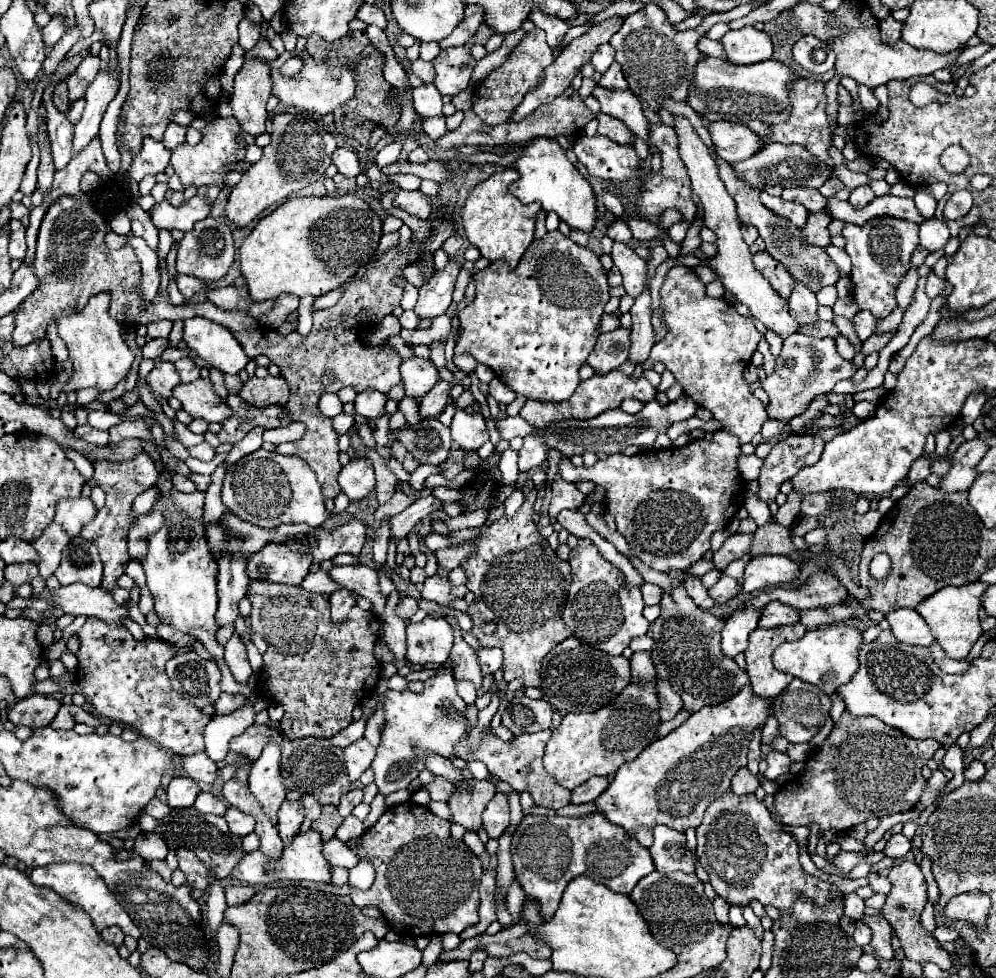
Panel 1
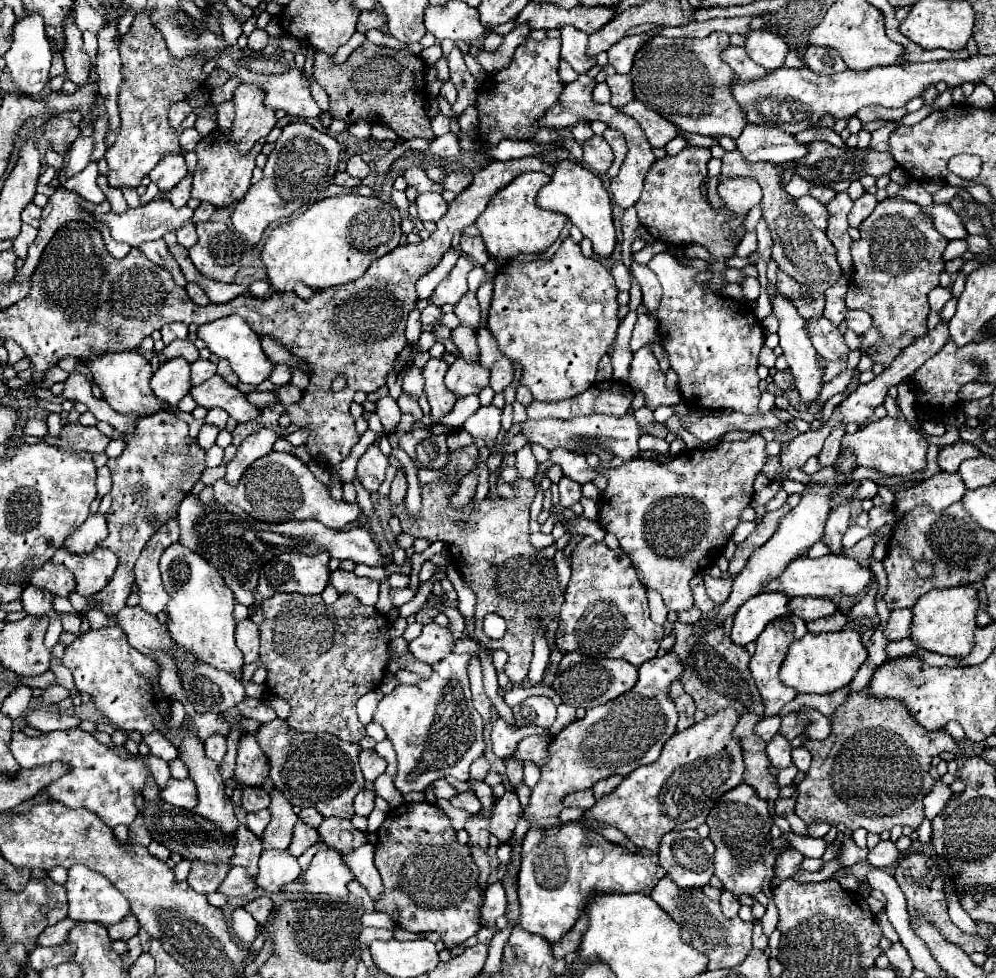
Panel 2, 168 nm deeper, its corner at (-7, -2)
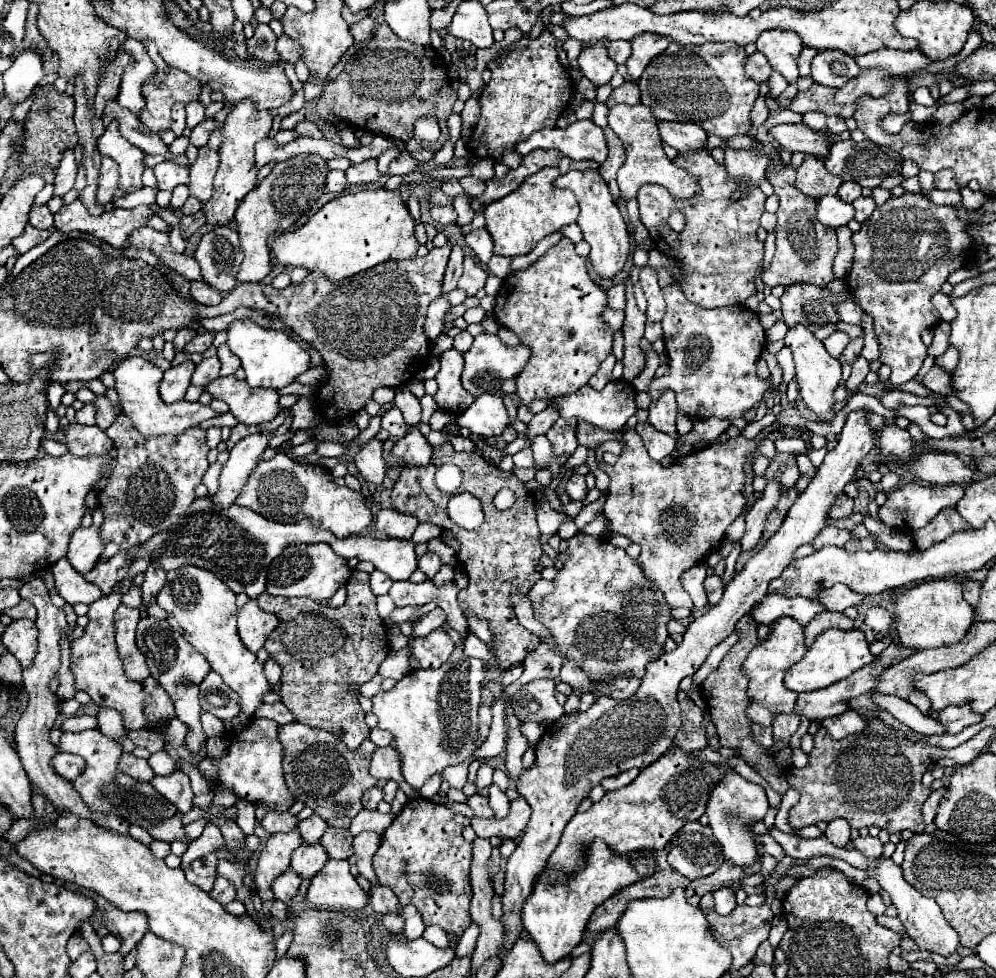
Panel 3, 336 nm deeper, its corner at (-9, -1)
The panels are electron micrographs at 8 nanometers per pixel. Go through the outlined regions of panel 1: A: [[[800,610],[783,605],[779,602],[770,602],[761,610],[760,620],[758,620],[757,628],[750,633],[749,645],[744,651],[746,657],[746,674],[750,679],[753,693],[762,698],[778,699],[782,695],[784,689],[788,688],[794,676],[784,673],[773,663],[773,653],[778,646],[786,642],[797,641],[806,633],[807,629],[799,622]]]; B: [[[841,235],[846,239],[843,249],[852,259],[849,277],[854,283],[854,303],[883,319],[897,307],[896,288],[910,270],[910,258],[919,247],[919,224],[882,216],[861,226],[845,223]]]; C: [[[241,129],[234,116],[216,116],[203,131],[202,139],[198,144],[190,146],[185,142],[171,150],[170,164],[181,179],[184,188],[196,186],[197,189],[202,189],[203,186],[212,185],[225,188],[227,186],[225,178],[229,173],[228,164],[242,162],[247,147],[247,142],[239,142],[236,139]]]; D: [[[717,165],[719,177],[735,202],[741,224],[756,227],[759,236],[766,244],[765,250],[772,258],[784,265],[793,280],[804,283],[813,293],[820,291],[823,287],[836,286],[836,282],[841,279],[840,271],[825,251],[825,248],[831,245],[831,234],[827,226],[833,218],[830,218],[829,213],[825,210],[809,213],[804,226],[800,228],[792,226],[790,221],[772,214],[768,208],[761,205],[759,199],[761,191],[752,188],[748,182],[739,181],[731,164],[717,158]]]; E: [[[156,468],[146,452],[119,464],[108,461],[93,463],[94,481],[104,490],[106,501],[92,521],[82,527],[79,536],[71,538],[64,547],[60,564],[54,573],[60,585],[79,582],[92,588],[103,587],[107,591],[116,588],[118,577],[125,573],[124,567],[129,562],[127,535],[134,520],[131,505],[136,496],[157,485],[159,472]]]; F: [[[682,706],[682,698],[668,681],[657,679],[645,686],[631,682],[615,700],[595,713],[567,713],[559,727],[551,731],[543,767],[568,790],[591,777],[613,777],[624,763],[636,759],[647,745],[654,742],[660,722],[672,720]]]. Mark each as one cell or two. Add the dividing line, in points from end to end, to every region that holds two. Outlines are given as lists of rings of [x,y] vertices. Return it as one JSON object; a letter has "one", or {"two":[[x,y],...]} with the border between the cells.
{"A":{"two":[[799,622],[774,626],[772,628],[757,628]]},"B":"one","C":"one","D":{"two":[[799,228],[800,235],[798,237],[802,243],[824,248]]},"E":{"two":[[79,536],[91,542],[97,549],[102,564],[100,586]]},"F":{"two":[[655,682],[658,715],[661,720]]}}

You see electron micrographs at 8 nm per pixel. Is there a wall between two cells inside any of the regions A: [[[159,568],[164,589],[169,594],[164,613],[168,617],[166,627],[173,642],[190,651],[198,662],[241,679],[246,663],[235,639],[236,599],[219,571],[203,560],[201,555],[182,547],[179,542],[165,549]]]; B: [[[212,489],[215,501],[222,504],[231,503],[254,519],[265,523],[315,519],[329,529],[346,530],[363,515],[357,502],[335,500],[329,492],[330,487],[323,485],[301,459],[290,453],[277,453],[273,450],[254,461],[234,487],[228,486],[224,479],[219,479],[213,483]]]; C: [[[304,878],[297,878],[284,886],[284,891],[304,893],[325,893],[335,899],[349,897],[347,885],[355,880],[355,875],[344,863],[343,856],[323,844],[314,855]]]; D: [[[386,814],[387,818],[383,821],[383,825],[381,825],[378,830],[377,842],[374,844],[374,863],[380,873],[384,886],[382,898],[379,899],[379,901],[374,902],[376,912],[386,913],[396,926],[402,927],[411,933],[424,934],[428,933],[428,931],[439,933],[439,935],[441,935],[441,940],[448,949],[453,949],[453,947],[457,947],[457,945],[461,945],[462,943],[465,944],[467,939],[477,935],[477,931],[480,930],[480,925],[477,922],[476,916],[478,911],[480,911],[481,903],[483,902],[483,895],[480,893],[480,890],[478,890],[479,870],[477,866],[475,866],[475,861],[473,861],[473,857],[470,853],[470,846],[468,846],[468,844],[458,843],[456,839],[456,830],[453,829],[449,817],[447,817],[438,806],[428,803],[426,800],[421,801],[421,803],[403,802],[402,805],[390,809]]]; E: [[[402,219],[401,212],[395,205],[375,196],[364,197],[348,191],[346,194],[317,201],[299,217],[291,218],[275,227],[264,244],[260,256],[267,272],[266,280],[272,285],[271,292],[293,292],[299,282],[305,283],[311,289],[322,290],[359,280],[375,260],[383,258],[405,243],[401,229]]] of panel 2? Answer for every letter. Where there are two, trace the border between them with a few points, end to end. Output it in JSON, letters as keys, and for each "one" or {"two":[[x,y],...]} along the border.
{"A":"one","B":"one","C":"one","D":"one","E":"one"}

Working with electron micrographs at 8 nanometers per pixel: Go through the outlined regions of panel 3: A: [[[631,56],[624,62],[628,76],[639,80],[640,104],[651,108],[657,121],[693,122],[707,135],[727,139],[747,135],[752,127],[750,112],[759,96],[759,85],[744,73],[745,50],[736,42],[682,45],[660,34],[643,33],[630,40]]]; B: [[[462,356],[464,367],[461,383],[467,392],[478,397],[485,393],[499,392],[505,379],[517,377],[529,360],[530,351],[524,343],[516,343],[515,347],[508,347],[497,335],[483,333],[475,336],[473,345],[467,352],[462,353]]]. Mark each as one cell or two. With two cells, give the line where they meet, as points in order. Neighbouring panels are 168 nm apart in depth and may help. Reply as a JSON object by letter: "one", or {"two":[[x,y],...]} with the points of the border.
{"A":{"two":[[671,40],[646,65],[639,79]]},"B":"one"}

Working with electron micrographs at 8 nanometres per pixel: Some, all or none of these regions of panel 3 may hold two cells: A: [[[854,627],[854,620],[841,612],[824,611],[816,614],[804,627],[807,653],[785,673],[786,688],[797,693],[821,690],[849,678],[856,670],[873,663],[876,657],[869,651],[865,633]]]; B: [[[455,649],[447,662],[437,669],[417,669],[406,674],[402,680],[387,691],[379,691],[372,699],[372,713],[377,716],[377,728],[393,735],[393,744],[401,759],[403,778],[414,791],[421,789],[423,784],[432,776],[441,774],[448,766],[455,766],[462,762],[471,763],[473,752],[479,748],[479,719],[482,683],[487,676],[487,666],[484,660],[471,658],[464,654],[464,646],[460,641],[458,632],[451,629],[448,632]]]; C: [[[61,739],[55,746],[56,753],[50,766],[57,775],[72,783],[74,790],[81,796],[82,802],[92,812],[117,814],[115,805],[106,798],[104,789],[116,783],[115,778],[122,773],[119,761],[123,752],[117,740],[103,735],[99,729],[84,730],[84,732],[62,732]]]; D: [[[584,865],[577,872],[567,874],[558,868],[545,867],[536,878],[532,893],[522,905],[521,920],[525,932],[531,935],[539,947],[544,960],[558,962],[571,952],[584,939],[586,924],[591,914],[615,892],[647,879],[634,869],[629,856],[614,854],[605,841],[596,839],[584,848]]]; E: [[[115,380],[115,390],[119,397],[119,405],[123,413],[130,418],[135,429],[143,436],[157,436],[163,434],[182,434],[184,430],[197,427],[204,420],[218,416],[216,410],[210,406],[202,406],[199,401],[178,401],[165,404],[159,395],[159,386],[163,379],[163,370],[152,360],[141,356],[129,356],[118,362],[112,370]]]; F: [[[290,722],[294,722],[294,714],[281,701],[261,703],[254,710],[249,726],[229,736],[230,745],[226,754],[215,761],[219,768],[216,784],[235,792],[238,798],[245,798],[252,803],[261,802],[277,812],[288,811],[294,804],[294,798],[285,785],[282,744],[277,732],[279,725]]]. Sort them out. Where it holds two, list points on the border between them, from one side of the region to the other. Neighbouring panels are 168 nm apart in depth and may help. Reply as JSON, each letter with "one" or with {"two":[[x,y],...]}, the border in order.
{"A":{"two":[[853,629],[829,627],[808,647]]},"B":"one","C":{"two":[[56,753],[75,753],[84,762],[82,771],[71,782]]},"D":"one","E":"one","F":{"two":[[253,718],[267,717],[280,724]]}}

